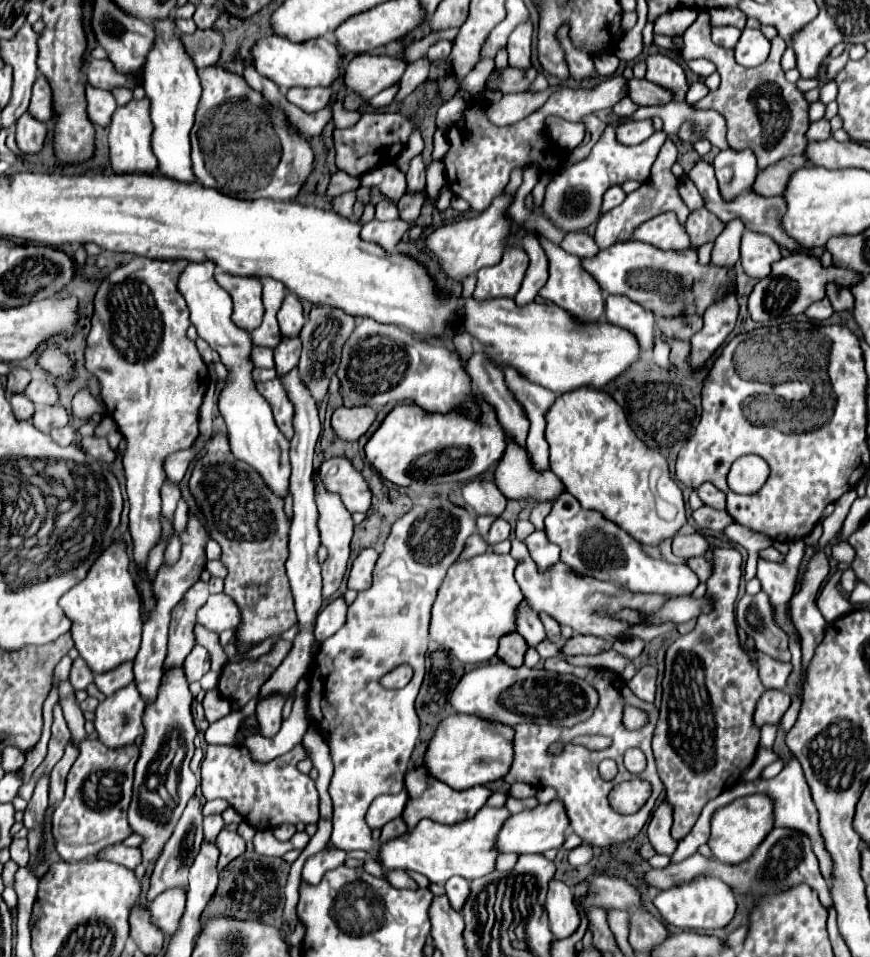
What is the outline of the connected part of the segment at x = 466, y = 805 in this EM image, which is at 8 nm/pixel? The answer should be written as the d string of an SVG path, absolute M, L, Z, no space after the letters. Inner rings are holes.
M423 767L407 771L405 787L409 791L409 801L407 801L407 807L403 811L403 819L405 819L409 829L413 829L425 817L429 817L437 823L445 823L445 825L453 825L453 823L471 819L485 805L485 801L493 793L491 789L487 789L483 785L481 787L471 787L471 789L465 789L465 791L455 791L449 785L445 785L445 783L437 781L435 777L431 777L429 773L425 773Z

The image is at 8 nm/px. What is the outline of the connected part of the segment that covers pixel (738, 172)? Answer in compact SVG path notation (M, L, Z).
M747 149L721 151L715 157L713 167L715 167L715 177L719 181L719 191L727 201L749 191L759 171L753 151Z

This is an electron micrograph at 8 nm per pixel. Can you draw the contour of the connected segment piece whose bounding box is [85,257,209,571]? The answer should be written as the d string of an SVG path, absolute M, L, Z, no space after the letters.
M137 257L131 259L127 265L113 269L99 285L95 293L95 313L91 319L91 331L87 335L87 349L85 349L85 365L87 369L99 379L101 383L101 401L105 403L109 415L115 415L119 431L127 441L127 451L123 455L123 467L127 477L127 495L131 503L129 513L129 529L133 535L133 551L135 561L145 571L147 553L155 547L161 525L161 485L165 481L163 461L167 455L187 449L199 435L197 417L203 395L209 385L209 371L205 361L201 359L193 341L187 339L189 323L189 309L177 291L177 279L183 267L187 265L185 259L147 259Z

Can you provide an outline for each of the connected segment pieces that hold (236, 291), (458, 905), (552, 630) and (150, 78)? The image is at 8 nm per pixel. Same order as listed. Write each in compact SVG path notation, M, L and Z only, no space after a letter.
M217 271L215 279L233 299L231 317L237 323L237 327L243 327L249 333L257 329L265 311L261 303L261 283L249 277L237 277L223 271Z
M451 877L445 883L445 891L449 897L449 903L455 911L461 911L467 897L469 897L469 881L467 879L459 879L459 877Z
M539 615L539 619L541 619L543 625L545 625L547 639L553 641L553 643L559 643L559 639L561 639L561 627L559 627L559 623L557 623L555 619L551 619L549 615Z
M171 19L153 23L159 31L155 47L147 55L145 73L143 73L143 87L147 99L151 101L151 121L153 121L153 151L159 161L159 173L167 175L169 179L181 183L195 183L195 175L191 171L191 145L189 145L189 131L195 121L197 103L201 97L201 83L197 77L197 69L189 55L183 51L183 43L179 41L179 31Z

